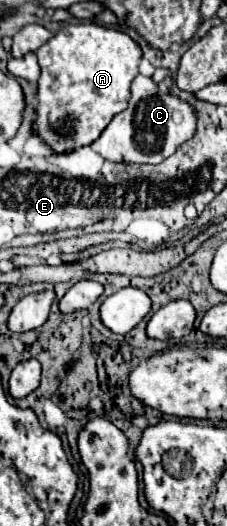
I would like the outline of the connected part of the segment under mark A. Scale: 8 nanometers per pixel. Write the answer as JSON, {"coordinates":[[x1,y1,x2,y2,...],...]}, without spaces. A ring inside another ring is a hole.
{"coordinates":[[96,22,68,24,56,32,38,52,38,62,42,68,42,76,38,80,38,118,36,130,56,152,66,152,78,146,92,144,108,122,128,108,130,100,130,84,138,76,138,66,142,58,142,50,136,40,132,40,126,32,114,30]]}

